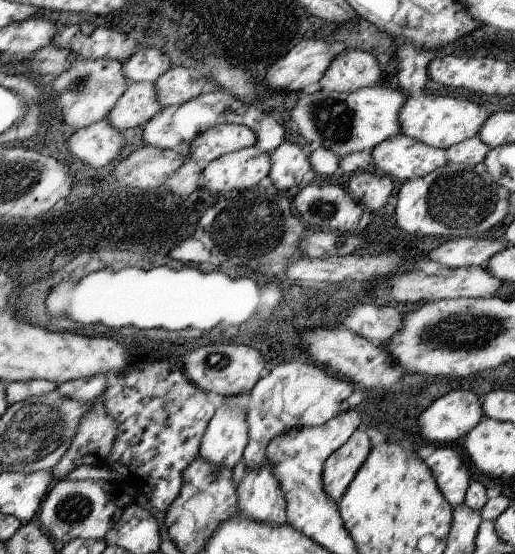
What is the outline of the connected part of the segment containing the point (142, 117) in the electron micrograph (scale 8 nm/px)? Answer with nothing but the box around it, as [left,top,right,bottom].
[108,83,160,131]

